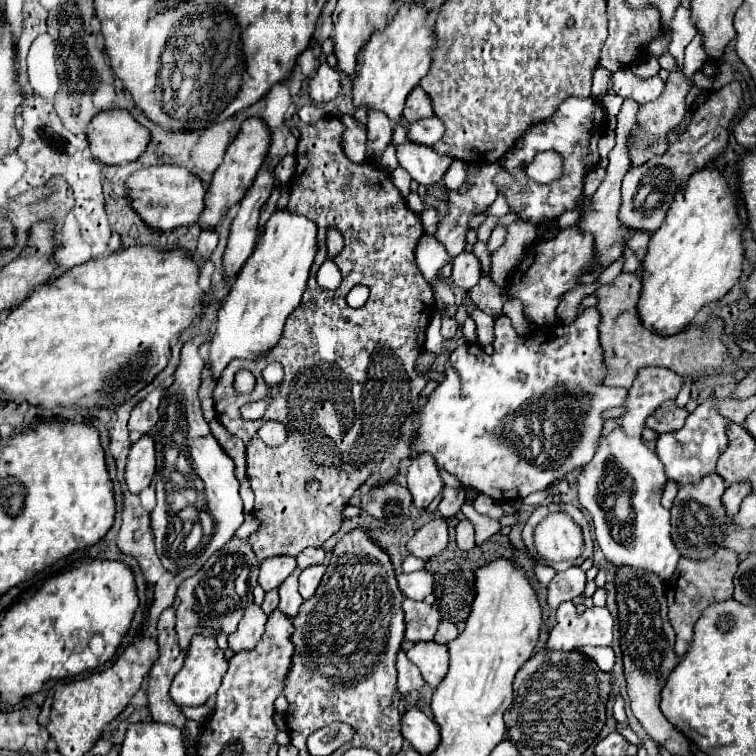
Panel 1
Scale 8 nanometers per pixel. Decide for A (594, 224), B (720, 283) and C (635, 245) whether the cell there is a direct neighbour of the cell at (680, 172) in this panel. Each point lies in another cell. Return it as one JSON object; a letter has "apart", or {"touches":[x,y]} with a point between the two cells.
{"A":{"touches":[620,202]},"B":{"touches":[676,193]},"C":{"touches":[641,232]}}

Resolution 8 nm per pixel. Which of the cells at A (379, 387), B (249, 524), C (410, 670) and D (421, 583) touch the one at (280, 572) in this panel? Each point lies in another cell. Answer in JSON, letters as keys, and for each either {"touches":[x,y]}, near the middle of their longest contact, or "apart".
{"A":{"touches":[278,556]},"B":"apart","C":"apart","D":"apart"}

